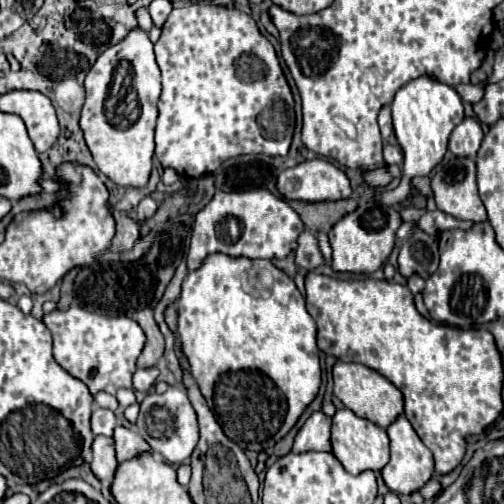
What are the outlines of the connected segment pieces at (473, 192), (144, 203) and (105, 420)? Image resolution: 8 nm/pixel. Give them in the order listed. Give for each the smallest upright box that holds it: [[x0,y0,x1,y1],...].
[[432,158,486,222],[136,196,158,220],[92,406,116,436]]

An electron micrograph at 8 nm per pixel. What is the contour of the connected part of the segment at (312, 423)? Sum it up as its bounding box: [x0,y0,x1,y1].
[292,412,330,452]

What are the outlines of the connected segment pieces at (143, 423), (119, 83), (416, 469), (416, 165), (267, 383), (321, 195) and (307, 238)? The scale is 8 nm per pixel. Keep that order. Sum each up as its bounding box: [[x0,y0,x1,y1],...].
[[136,386,198,464],[80,28,160,186],[382,414,434,494],[375,76,464,206],[178,252,320,452],[276,158,352,202],[294,230,322,270]]

